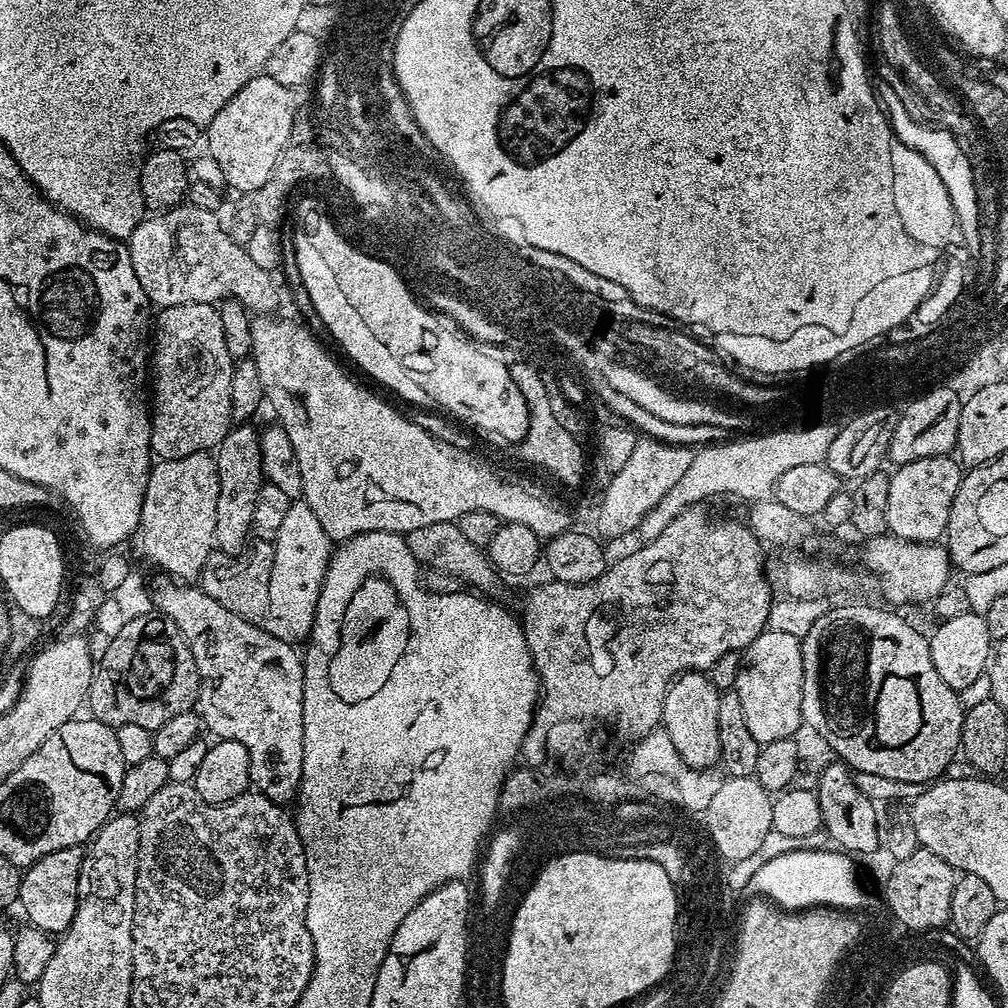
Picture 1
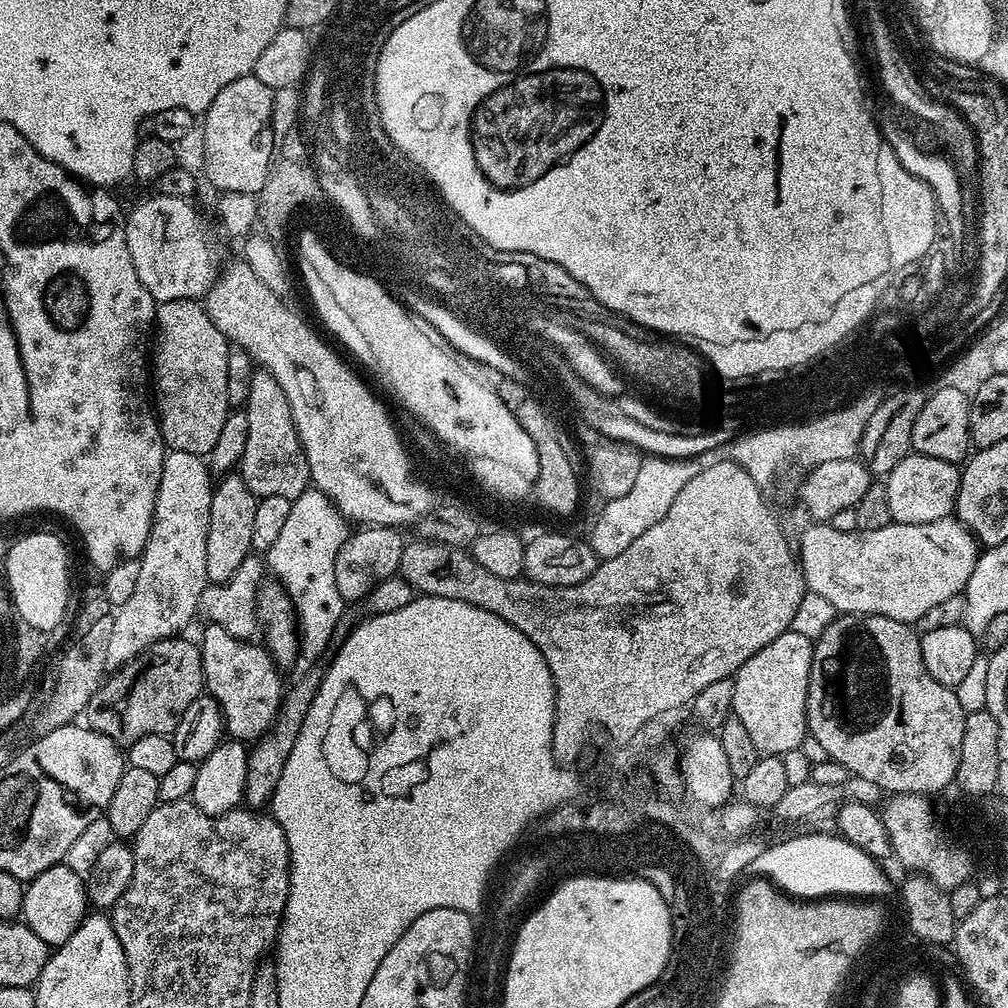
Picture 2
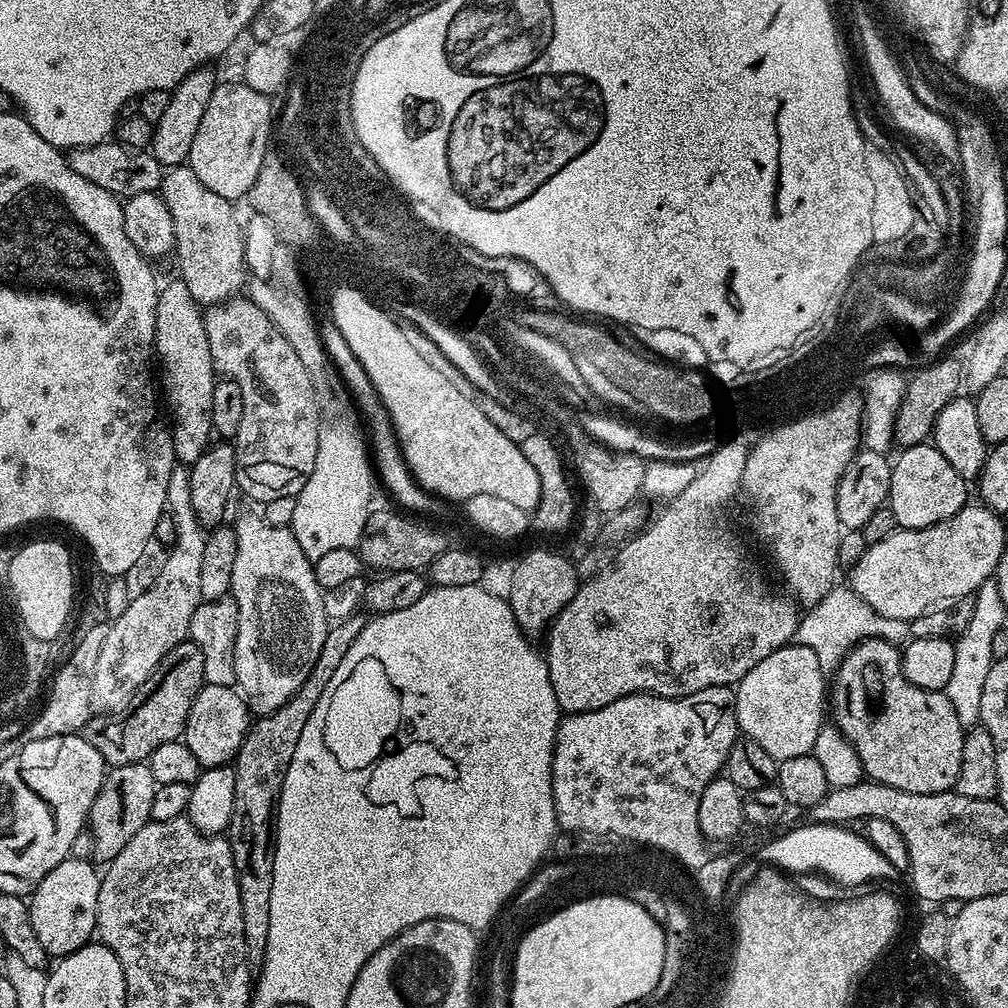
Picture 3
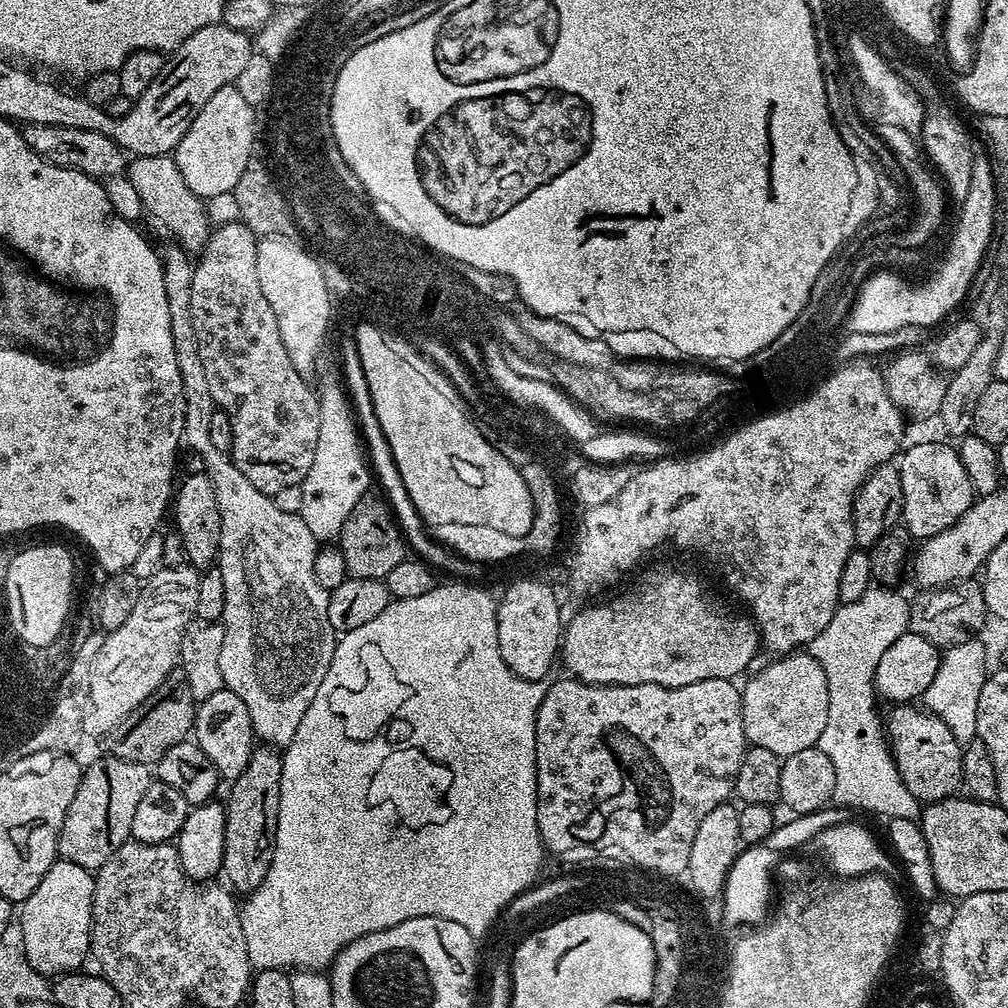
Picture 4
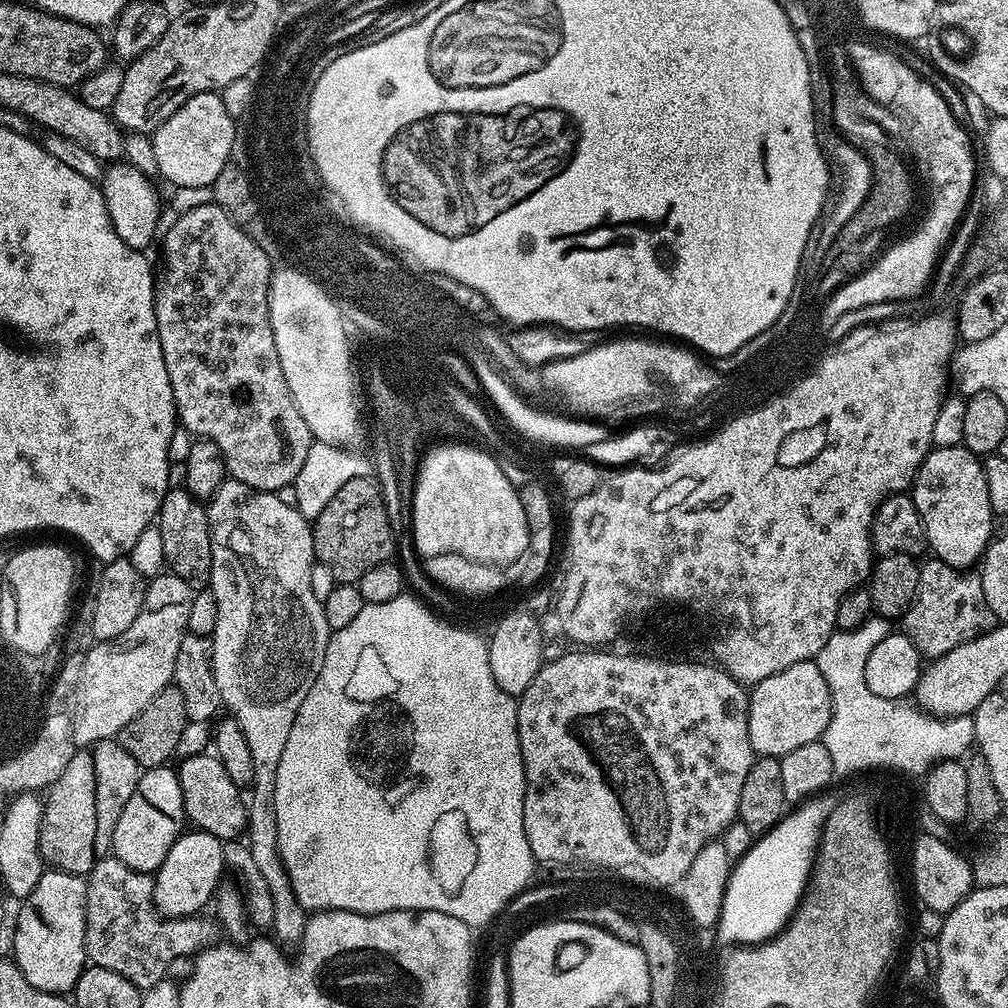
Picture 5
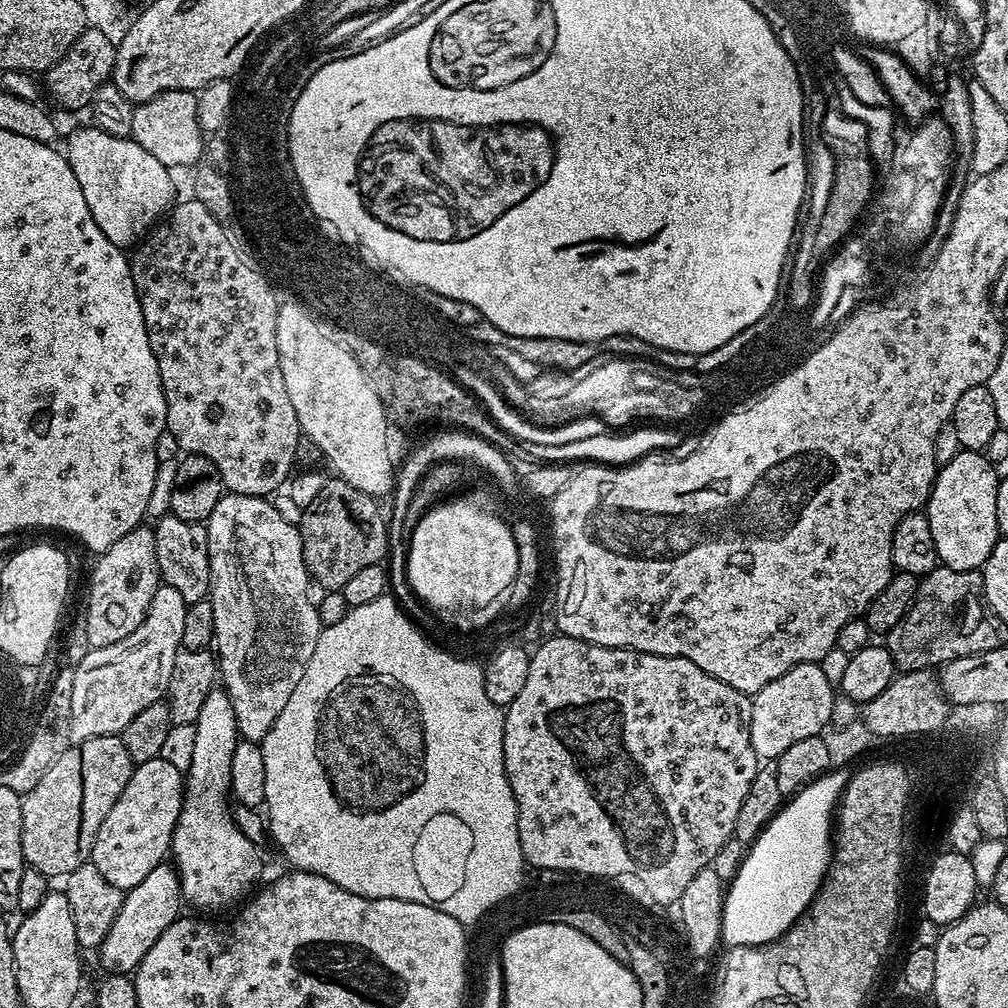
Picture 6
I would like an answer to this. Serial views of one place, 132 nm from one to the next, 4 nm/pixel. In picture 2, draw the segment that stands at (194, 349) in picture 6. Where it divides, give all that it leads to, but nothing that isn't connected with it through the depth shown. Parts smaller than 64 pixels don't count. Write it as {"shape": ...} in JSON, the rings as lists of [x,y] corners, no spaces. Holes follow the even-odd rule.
{"shape":[[[267,374],[253,379],[250,385],[252,405],[246,408],[249,415],[246,446],[238,461],[238,475],[246,482],[252,495],[261,498],[281,495],[290,501],[309,491],[310,477],[306,454],[300,445],[296,427],[290,414],[290,402],[282,394],[282,386]]]}

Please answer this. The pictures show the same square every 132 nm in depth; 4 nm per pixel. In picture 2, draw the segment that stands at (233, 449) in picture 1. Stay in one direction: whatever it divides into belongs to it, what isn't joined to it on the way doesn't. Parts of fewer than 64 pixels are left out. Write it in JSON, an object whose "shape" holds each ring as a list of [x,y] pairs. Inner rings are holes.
{"shape":[[[238,474],[228,476],[212,490],[210,522],[206,534],[206,574],[214,584],[223,584],[242,566],[242,562],[253,551],[251,538],[254,534],[254,514],[257,497],[246,486]]]}

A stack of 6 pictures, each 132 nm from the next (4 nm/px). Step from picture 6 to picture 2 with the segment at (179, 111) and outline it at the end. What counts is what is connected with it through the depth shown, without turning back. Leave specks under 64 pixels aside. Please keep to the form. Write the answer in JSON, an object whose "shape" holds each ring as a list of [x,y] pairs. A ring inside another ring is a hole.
{"shape":[[[246,75],[230,82],[214,98],[208,111],[203,113],[202,129],[204,132],[204,172],[208,180],[224,194],[252,196],[259,194],[268,177],[274,159],[272,147],[276,144],[276,132],[272,129],[272,115],[276,112],[277,93],[266,82],[258,82],[254,75]]]}

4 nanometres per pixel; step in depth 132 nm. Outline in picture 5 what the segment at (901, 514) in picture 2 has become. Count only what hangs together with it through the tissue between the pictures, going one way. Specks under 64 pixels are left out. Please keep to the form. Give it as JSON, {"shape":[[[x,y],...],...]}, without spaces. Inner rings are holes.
{"shape":[[[963,446],[933,447],[928,457],[922,462],[916,479],[912,481],[910,495],[922,518],[927,547],[930,552],[932,548],[931,555],[935,559],[965,570],[981,563],[985,550],[994,539],[994,531],[992,532],[994,513],[990,506],[990,490],[986,490],[986,474],[981,457],[976,456],[969,448]]]}

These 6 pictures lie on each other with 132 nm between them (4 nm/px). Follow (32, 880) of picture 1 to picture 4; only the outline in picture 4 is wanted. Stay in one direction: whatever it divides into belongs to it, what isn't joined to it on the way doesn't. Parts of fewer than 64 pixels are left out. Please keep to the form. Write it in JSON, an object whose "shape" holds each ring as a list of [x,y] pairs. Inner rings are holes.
{"shape":[[[57,859],[56,863],[46,870],[42,882],[26,898],[18,908],[18,922],[22,926],[22,942],[26,946],[26,958],[30,966],[40,976],[59,978],[65,973],[73,973],[81,967],[80,963],[90,956],[92,946],[92,895],[94,894],[94,876],[82,866],[74,866],[74,862]]]}

